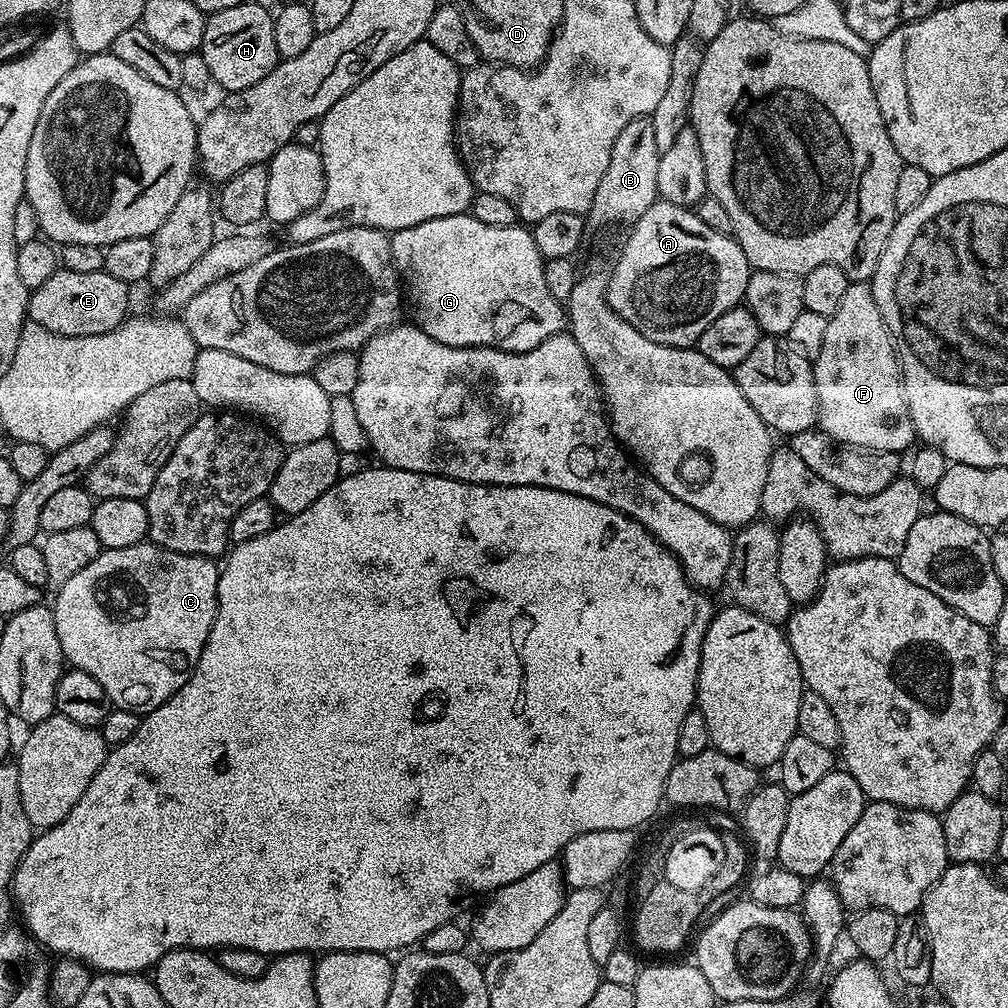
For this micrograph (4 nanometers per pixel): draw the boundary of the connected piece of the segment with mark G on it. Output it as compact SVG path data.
M470 214L463 216L443 216L422 222L413 228L403 228L391 233L392 261L396 264L396 270L402 285L403 295L406 297L406 304L412 307L411 319L416 327L421 328L434 342L442 342L442 346L454 346L455 348L497 348L503 352L525 352L534 350L546 338L557 336L566 328L566 308L561 301L550 294L546 286L546 274L544 273L544 257L540 255L538 246L534 246L534 238L531 231L524 226L486 226L486 222L478 222Z

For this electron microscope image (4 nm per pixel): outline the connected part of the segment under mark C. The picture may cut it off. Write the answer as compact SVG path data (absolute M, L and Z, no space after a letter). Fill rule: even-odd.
M141 542L134 546L122 546L121 548L105 548L100 551L98 558L90 562L90 566L78 570L74 578L69 578L62 587L55 589L56 604L51 605L54 626L58 630L58 642L62 642L65 661L71 667L82 670L106 690L109 701L115 707L125 708L137 714L153 712L158 706L162 706L175 692L182 690L186 682L192 677L196 669L198 658L206 646L206 638L212 629L212 623L216 617L216 599L218 598L218 582L220 581L220 568L215 559L207 556L195 556L194 554L178 554L174 550L166 550L162 546L151 542Z

